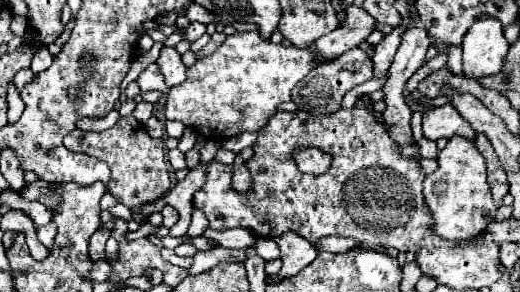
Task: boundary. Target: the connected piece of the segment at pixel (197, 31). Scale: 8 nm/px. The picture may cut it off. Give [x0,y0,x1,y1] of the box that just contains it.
[184,23,206,43]

